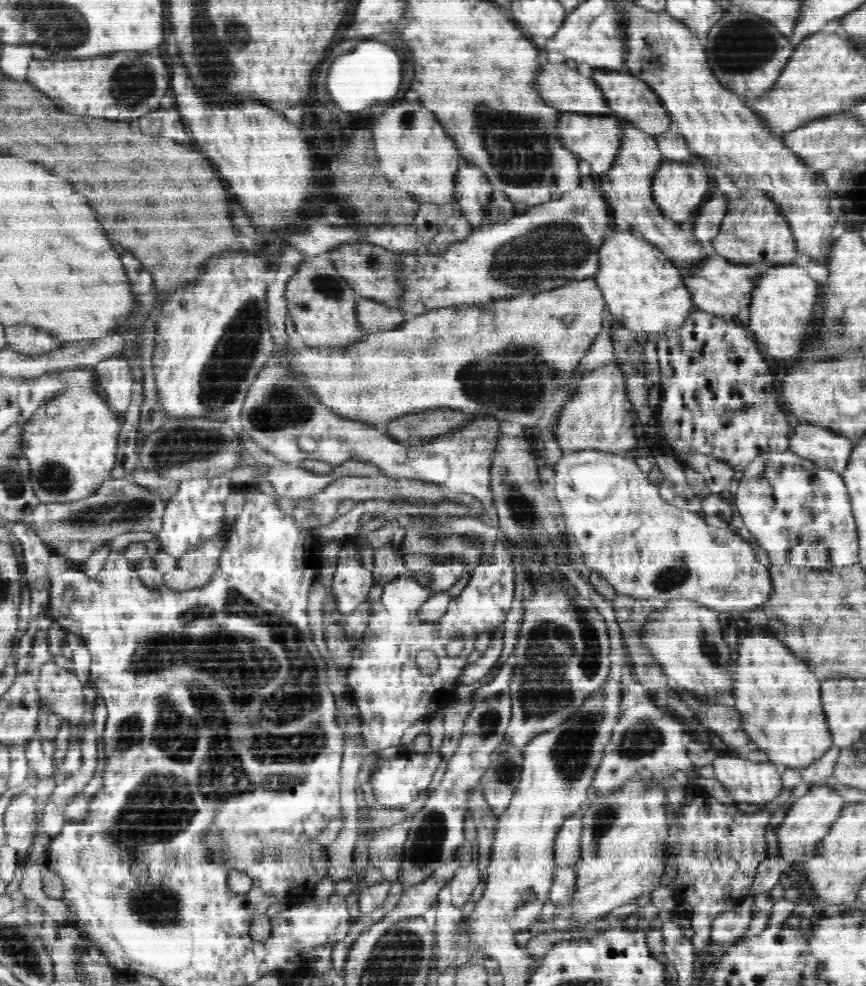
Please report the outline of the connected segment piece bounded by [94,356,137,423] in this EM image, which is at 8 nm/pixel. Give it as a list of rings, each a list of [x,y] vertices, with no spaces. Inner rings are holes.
[[[114,356],[94,366],[98,373],[97,383],[104,390],[111,409],[123,423],[131,404],[134,383],[137,381],[130,371],[129,363]]]

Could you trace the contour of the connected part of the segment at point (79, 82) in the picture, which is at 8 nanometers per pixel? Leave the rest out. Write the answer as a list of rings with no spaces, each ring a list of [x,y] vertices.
[[[122,52],[110,54],[110,58],[100,56],[84,60],[68,58],[60,62],[36,58],[30,64],[28,82],[44,92],[64,114],[130,122],[160,108],[160,100],[170,88],[170,70],[160,58],[148,52]]]

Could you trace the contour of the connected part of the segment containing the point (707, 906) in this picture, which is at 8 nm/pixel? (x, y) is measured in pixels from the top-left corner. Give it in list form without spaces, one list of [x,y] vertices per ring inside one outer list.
[[[790,790],[781,794],[772,803],[766,803],[756,814],[740,812],[736,806],[726,806],[716,798],[704,796],[704,802],[696,800],[684,804],[680,818],[682,830],[678,826],[678,832],[682,836],[674,834],[676,826],[673,824],[669,844],[674,848],[676,844],[682,842],[682,852],[680,852],[682,866],[678,866],[676,886],[678,888],[682,886],[682,898],[694,906],[692,946],[698,964],[704,960],[710,948],[710,926],[714,918],[726,910],[734,910],[742,902],[742,896],[748,894],[754,876],[758,872],[758,866],[761,866],[761,862],[768,856],[766,832],[770,818],[784,804],[788,796]]]

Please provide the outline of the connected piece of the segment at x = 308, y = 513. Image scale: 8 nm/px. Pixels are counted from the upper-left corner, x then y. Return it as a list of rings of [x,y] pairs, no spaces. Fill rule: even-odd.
[[[340,476],[336,480],[332,480],[322,492],[314,494],[308,498],[300,498],[296,500],[296,508],[291,514],[298,519],[298,522],[302,523],[312,533],[319,526],[330,526],[338,514],[339,503],[352,496],[356,500],[368,500],[368,499],[382,499],[390,502],[390,505],[396,505],[396,502],[400,502],[401,508],[409,509],[424,509],[425,507],[442,506],[442,504],[452,504],[452,506],[458,506],[458,500],[449,494],[441,486],[426,483],[418,480],[410,480],[400,478],[390,478],[390,476],[377,476],[376,478],[367,476]],[[310,526],[316,526],[316,528],[310,528]]]

